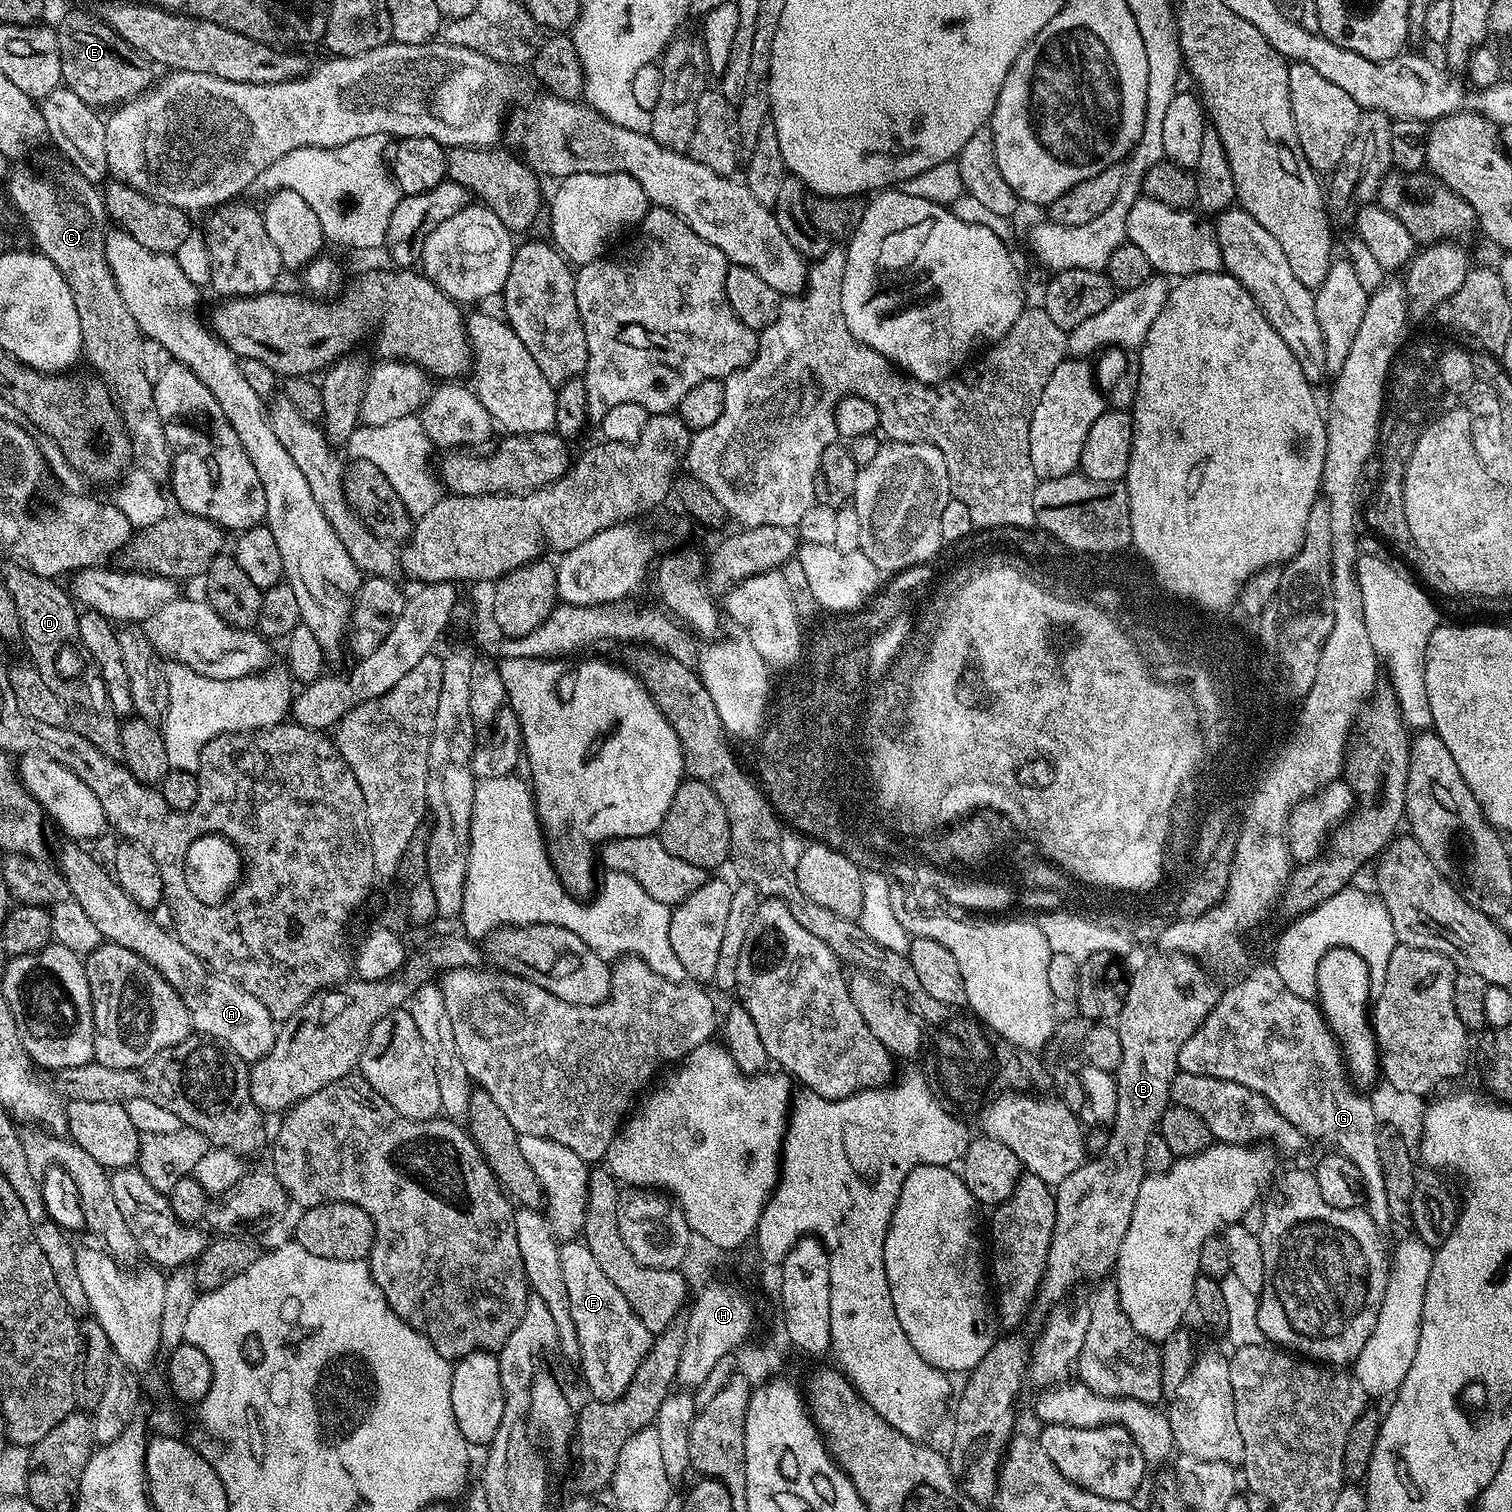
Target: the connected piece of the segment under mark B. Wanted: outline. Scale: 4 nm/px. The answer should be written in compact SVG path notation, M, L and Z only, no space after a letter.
M1164 952L1156 954L1135 973L1131 973L1128 981L1126 1002L1119 1016L1114 1021L1118 1039L1122 1042L1122 1062L1114 1073L1118 1086L1118 1110L1114 1114L1107 1129L1108 1141L1102 1154L1085 1159L1083 1164L1074 1170L1074 1174L1066 1174L1062 1182L1055 1185L1056 1217L1054 1218L1054 1234L1048 1251L1048 1261L1044 1267L1044 1280L1040 1284L1039 1295L1052 1302L1060 1302L1067 1294L1068 1288L1076 1284L1076 1280L1085 1276L1104 1276L1116 1267L1118 1250L1122 1246L1122 1238L1126 1238L1126 1230L1130 1230L1130 1218L1134 1214L1134 1202L1138 1202L1138 1189L1146 1175L1146 1142L1157 1135L1162 1114L1170 1106L1171 1083L1180 1071L1178 1054L1182 1046L1186 1046L1186 1038L1202 1026L1202 1022L1214 1010L1220 1000L1221 985L1216 985L1203 972L1201 961L1185 956L1182 952Z

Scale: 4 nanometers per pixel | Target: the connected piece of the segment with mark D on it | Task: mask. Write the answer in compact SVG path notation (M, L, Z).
M15 566L8 573L3 573L3 580L14 598L14 606L18 606L18 618L20 619L20 630L23 639L28 639L28 652L32 667L42 674L42 679L50 690L54 690L54 695L58 697L58 702L66 706L68 715L67 727L72 728L86 742L94 742L102 754L106 754L114 760L120 760L122 757L122 738L120 737L121 717L114 714L114 706L110 706L110 694L106 694L106 682L102 682L102 674L86 646L82 646L82 638L78 634L78 615L77 605L74 603L71 595L59 588L55 579L47 576L34 574L30 569L23 566Z

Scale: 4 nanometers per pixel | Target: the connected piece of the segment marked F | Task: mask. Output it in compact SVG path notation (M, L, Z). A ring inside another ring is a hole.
M583 1239L563 1241L560 1257L566 1298L570 1298L570 1318L574 1318L578 1334L578 1363L592 1391L591 1399L616 1400L628 1389L638 1366L642 1366L646 1354L652 1349L654 1334L642 1326L630 1302L622 1298L622 1290L606 1278L606 1273L598 1267L598 1261L594 1259L594 1254L590 1254Z

